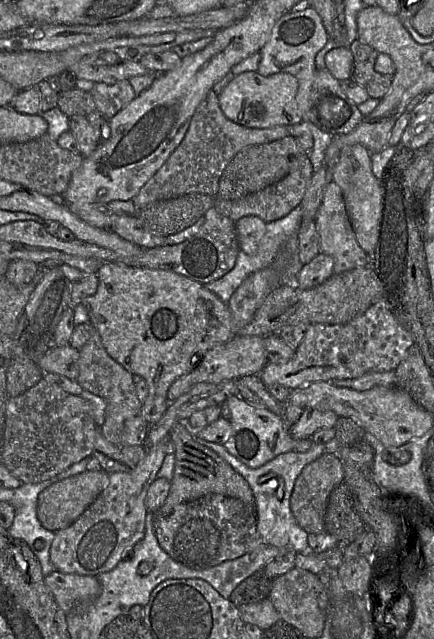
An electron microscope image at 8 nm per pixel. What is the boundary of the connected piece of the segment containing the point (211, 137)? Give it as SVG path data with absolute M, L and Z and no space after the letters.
M211 90L194 113L180 145L143 185L132 202L137 209L141 209L153 202L189 193L202 193L215 197L221 175L237 153L249 146L272 142L289 135L289 126L248 128L231 121L221 110L219 95Z

